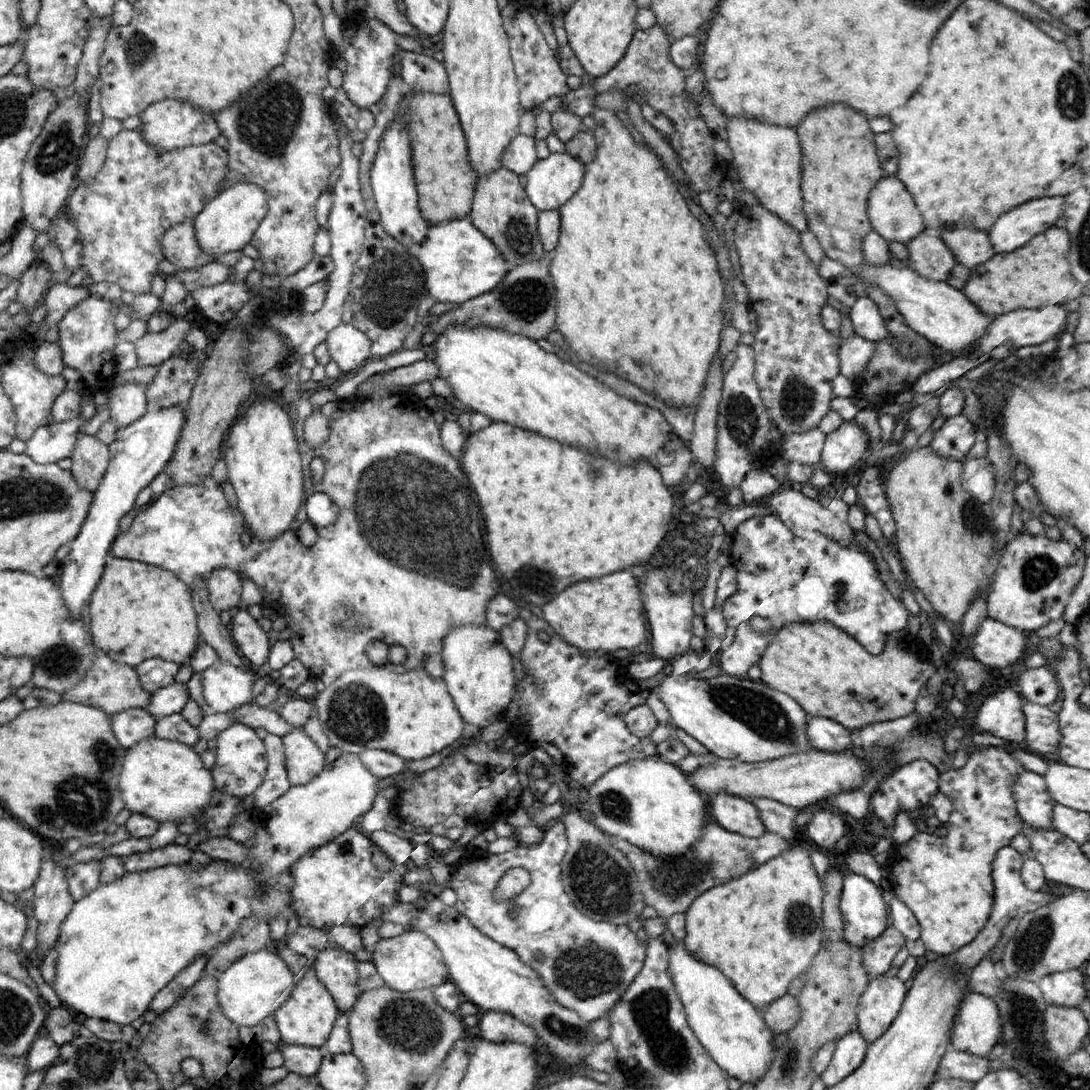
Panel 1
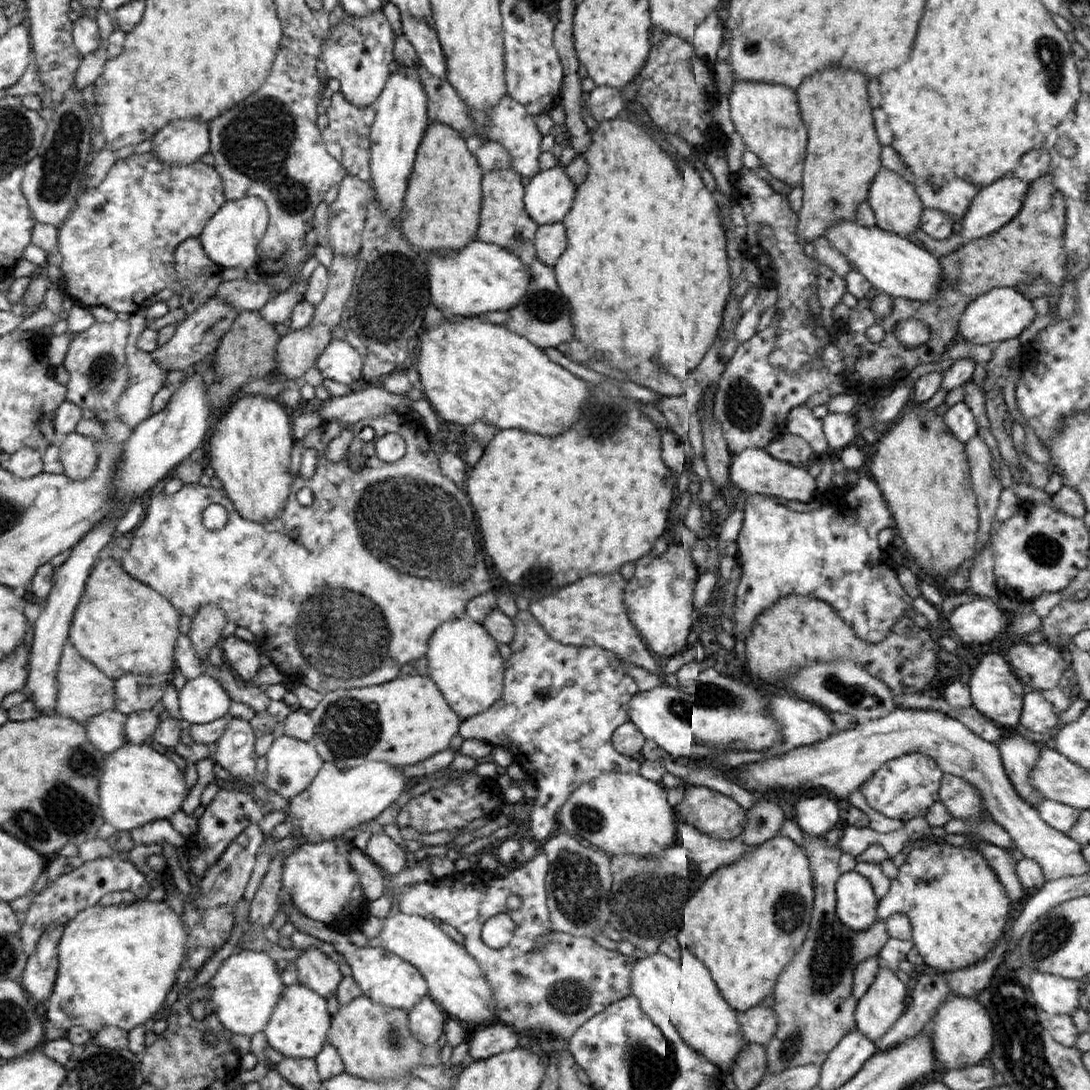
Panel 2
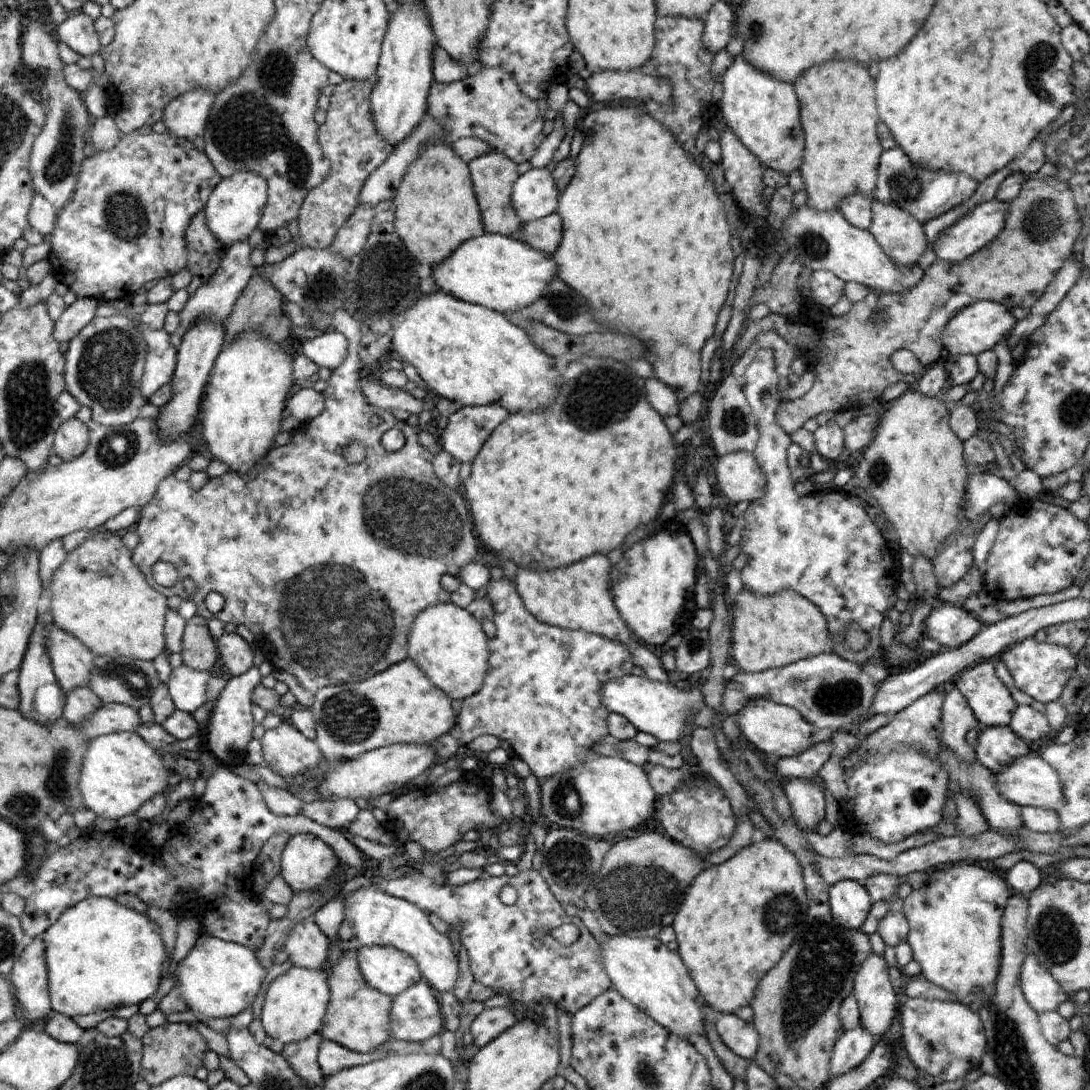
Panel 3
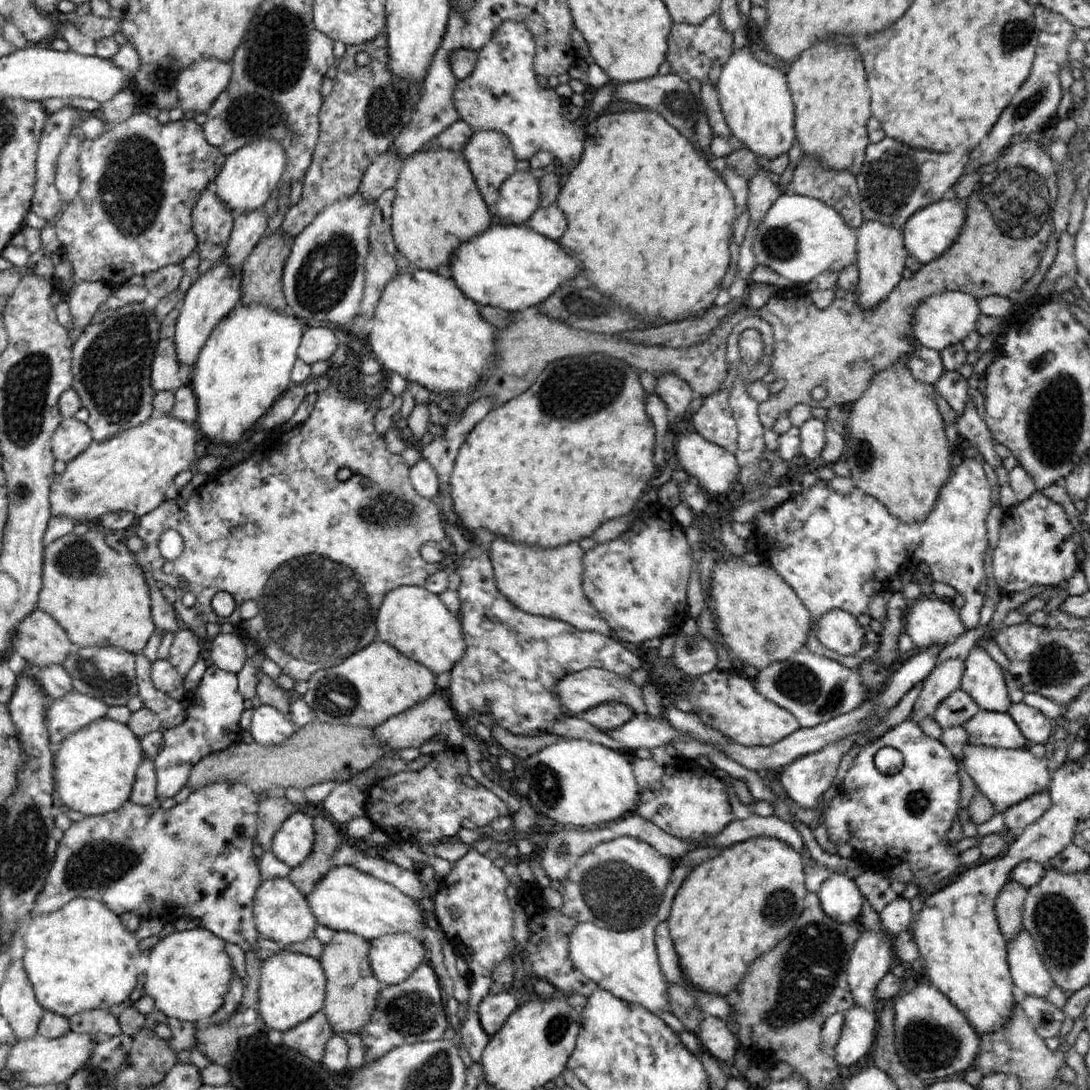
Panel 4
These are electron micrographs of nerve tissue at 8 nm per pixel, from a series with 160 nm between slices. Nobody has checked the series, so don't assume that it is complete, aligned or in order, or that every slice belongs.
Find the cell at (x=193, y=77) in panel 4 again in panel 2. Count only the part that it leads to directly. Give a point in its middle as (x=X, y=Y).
(x=183, y=144)

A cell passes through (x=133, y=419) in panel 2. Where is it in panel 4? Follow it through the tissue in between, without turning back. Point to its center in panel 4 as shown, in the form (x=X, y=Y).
(x=168, y=373)

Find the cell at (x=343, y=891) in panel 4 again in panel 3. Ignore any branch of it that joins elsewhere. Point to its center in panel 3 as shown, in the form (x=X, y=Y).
(x=378, y=919)

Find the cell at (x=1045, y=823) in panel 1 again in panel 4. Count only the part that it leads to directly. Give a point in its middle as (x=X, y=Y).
(x=988, y=728)

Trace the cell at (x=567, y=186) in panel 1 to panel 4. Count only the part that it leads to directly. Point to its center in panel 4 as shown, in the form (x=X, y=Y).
(x=521, y=196)

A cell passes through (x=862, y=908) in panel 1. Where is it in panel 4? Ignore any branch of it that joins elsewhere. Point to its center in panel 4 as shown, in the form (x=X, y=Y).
(x=839, y=895)

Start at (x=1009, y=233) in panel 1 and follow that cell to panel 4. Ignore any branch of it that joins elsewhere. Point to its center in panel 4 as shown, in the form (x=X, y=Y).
(x=928, y=234)

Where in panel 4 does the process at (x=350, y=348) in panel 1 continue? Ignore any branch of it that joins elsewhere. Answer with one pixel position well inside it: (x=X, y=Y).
(x=319, y=345)

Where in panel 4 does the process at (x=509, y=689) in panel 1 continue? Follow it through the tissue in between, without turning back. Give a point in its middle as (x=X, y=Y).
(x=414, y=621)

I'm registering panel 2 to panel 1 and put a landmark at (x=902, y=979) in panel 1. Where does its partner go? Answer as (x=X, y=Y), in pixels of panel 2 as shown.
(x=905, y=991)

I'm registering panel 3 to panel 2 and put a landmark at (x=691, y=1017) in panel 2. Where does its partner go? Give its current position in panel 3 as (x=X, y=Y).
(x=691, y=1028)

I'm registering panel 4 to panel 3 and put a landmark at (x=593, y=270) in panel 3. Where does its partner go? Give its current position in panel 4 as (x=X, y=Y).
(x=588, y=269)

